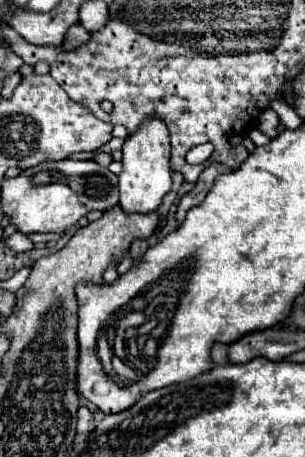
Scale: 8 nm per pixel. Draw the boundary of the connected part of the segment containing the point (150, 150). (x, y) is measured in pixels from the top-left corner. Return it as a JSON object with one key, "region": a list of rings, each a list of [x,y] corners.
{"region":[[[149,119],[127,137],[123,145],[123,171],[119,175],[119,207],[125,213],[153,213],[171,191],[170,135],[161,119]]]}

